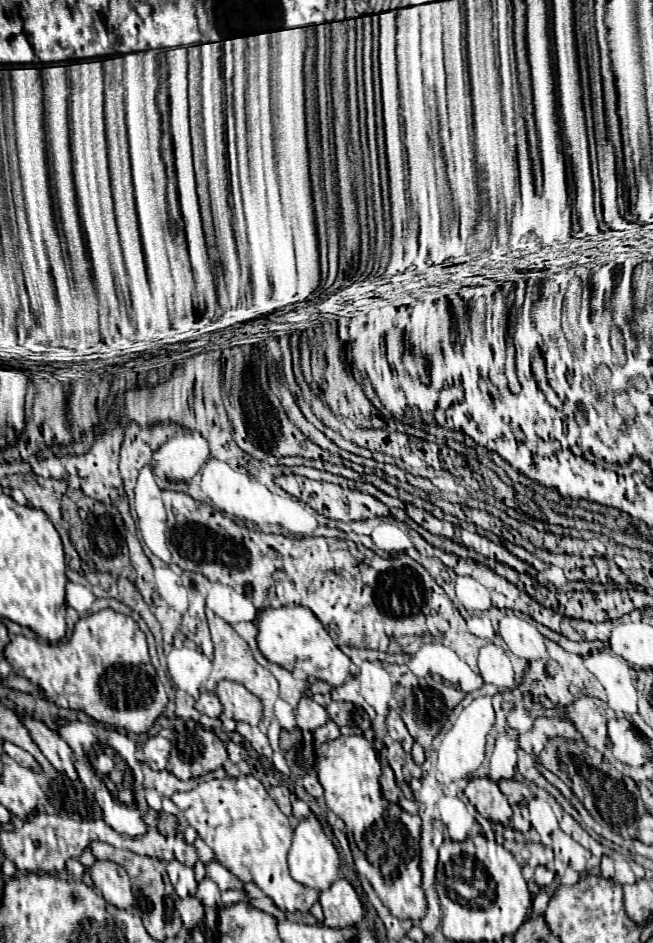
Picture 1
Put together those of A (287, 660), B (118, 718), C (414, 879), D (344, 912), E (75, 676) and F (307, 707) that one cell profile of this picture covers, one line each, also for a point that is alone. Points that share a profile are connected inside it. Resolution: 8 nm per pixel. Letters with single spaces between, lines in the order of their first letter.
A
B E
C
D
F

